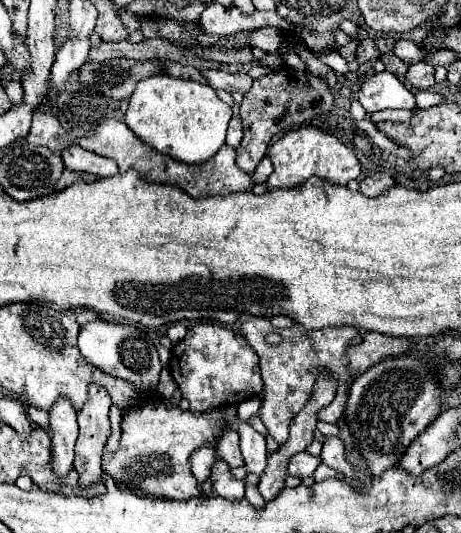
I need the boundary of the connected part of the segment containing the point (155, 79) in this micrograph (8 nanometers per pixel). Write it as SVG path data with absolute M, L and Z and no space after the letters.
M159 73L159 75L143 79L137 85L135 93L131 95L129 109L125 111L125 123L137 137L141 137L153 149L163 151L165 155L175 157L177 161L183 161L183 163L203 163L203 161L211 159L225 143L225 131L227 131L229 119L231 119L231 107L225 105L217 97L215 89L211 89L209 85L203 85L199 81L179 79L179 77L171 77L167 73Z

